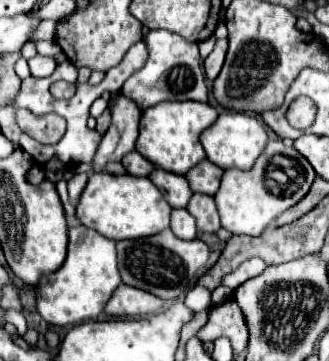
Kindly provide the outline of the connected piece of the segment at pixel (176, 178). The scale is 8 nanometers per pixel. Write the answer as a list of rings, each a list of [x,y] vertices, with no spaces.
[[[154,168],[154,172],[150,172],[148,178],[158,186],[158,190],[164,194],[166,202],[172,208],[186,208],[186,204],[192,196],[192,190],[190,190],[184,176],[166,172],[162,168]]]

